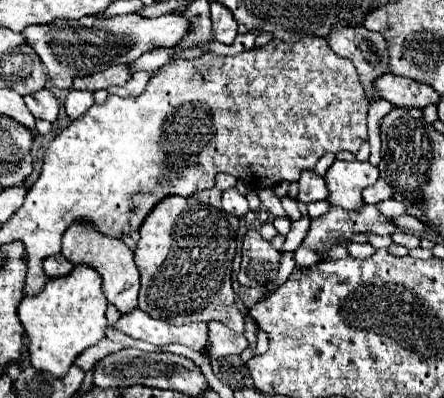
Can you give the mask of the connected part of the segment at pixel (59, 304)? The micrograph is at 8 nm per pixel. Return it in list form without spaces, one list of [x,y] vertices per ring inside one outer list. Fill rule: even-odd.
[[[75,266],[65,278],[49,278],[45,288],[33,298],[23,298],[17,310],[19,320],[31,340],[31,366],[61,378],[73,360],[89,346],[105,338],[107,298],[101,290],[101,276],[89,266]]]

